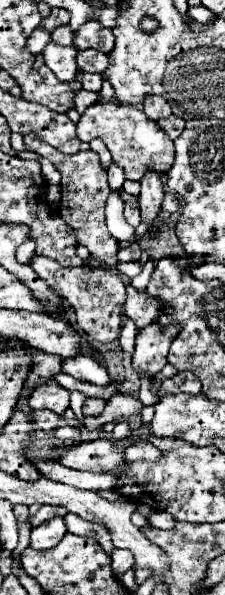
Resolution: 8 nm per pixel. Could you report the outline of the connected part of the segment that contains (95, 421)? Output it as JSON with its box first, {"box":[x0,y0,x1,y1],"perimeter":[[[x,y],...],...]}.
{"box":[76,395,144,431],"perimeter":[[[114,395],[112,399],[106,401],[106,407],[100,415],[84,417],[76,425],[84,425],[92,431],[92,429],[100,429],[104,423],[120,423],[132,415],[138,415],[142,409],[144,409],[144,403],[134,395]]]}

